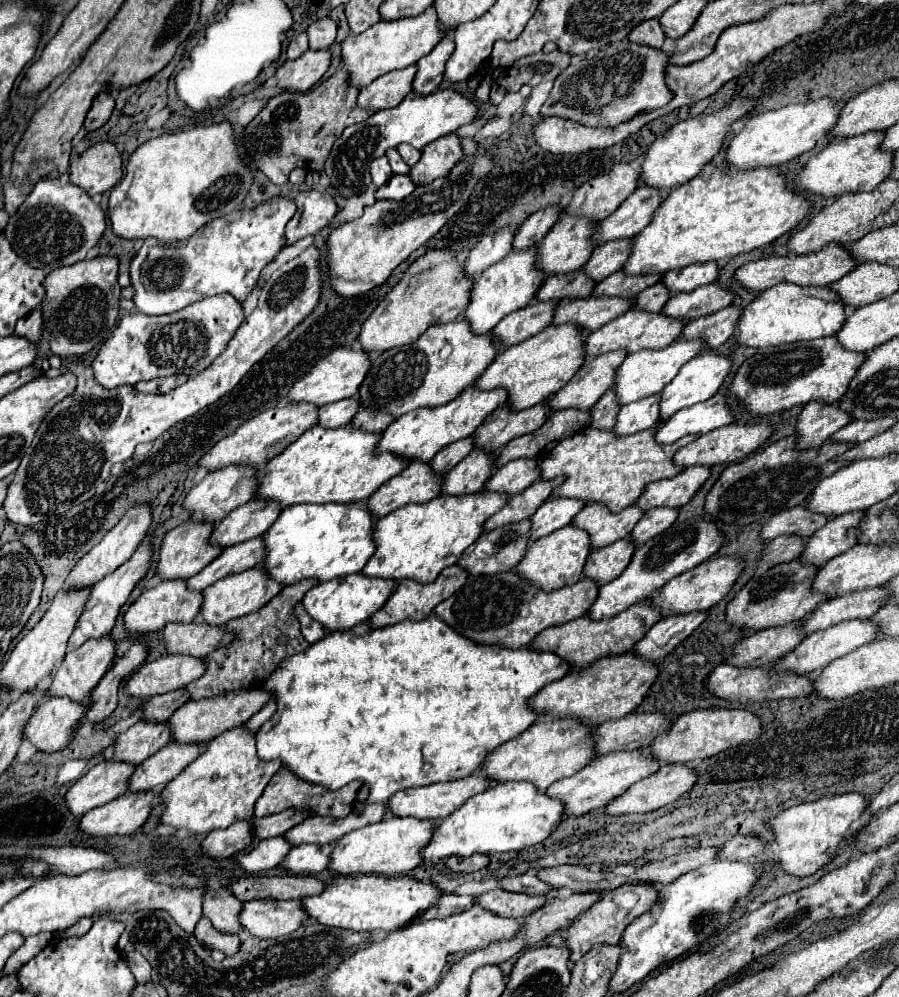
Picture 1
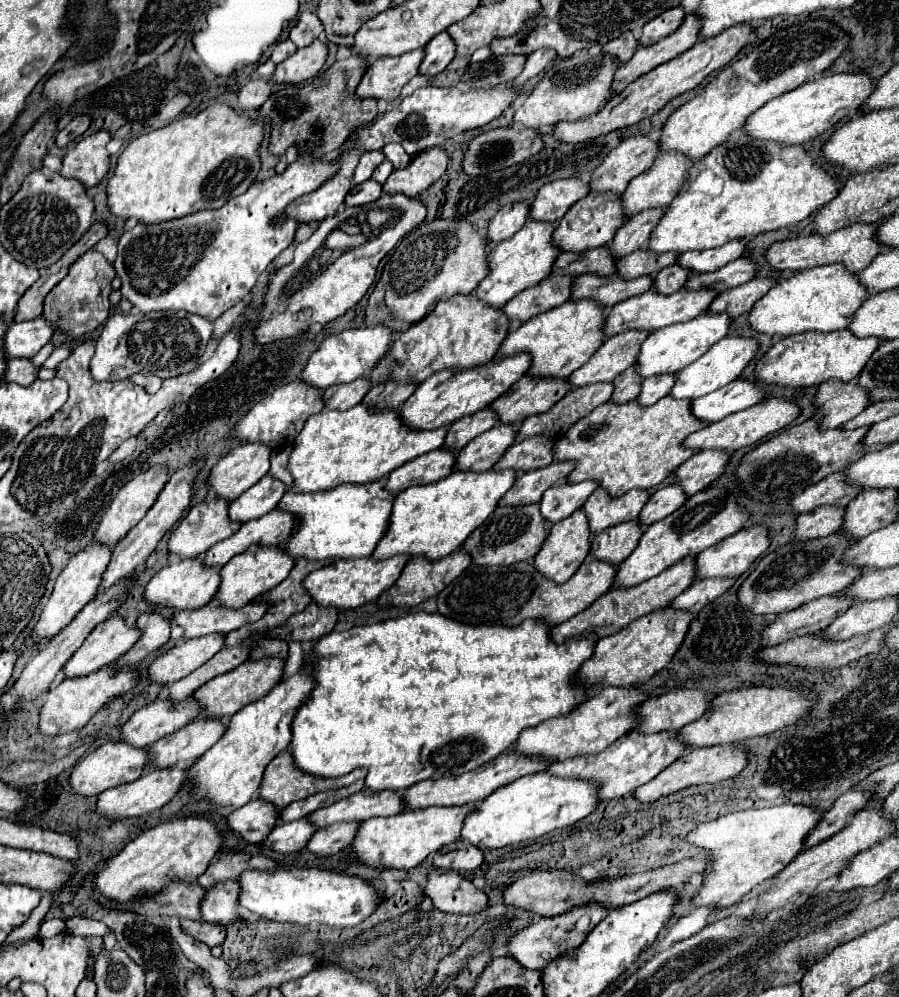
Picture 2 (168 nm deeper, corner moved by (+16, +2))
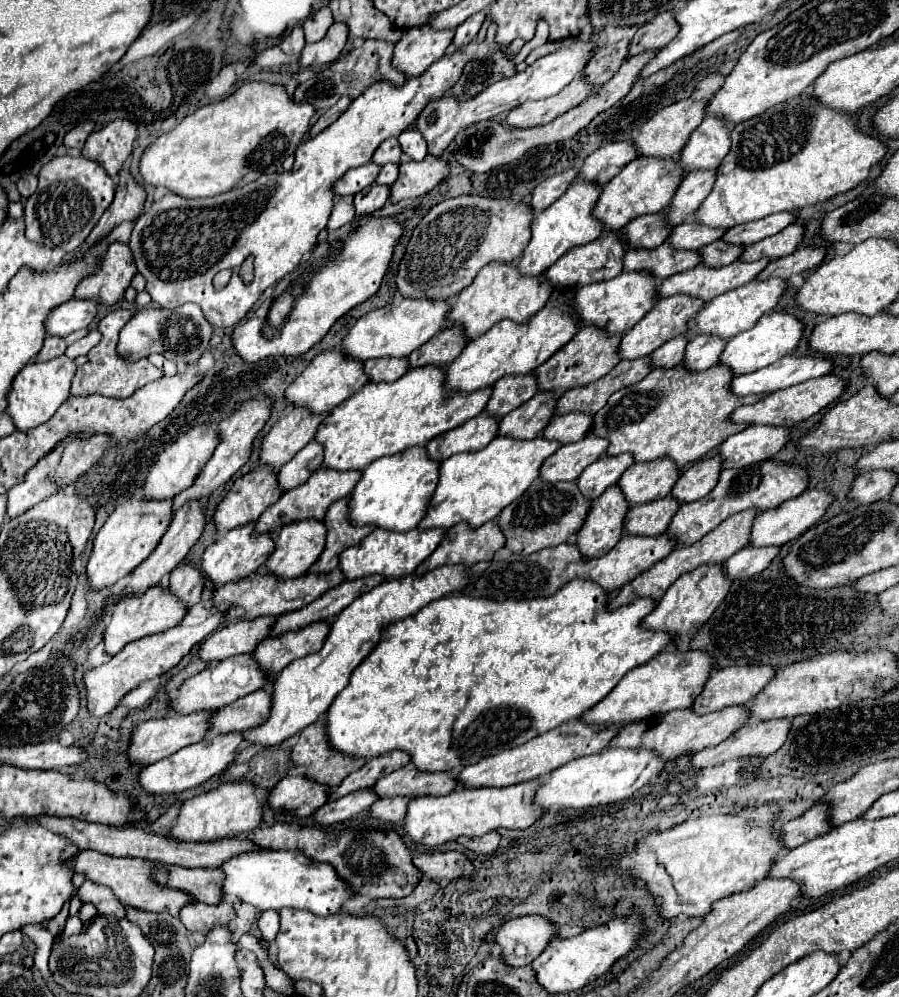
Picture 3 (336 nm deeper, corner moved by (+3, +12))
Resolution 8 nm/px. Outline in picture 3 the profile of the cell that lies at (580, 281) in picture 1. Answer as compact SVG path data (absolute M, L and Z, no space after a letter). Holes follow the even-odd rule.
M649 214L639 216L623 228L623 240L629 242L631 248L637 246L661 246L673 232L673 226L665 222L665 214Z

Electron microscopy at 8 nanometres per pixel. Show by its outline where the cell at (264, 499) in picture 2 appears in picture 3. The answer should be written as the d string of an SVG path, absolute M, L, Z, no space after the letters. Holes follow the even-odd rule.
M309 442L297 456L281 466L279 470L279 484L283 490L291 490L299 484L303 484L319 466L323 460L323 446L319 442Z

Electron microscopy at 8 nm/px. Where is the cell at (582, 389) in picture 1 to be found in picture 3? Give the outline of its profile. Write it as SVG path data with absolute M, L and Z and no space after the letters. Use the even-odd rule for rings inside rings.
M675 294L675 296L663 296L653 310L641 320L637 322L637 326L633 326L631 330L625 332L621 346L619 346L619 356L621 358L643 358L649 356L651 352L655 352L661 344L665 344L669 338L675 338L679 334L687 332L687 324L689 320L693 320L697 316L697 312L705 306L705 302L701 298L693 298L689 294Z

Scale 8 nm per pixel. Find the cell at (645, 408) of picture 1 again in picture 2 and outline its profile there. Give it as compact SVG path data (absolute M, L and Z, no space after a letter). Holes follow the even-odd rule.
M652 376L644 380L640 394L636 396L636 402L640 406L652 406L654 402L658 402L668 394L668 388L672 388L672 380L674 376Z

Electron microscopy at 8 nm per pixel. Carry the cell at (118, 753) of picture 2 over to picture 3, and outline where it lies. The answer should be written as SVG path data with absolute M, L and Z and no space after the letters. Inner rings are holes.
M199 710L199 712L191 712L191 714L177 714L177 712L173 712L173 714L167 714L161 720L143 722L133 732L133 744L129 748L129 760L147 766L147 764L153 764L157 760L163 760L163 758L175 754L183 746L201 742L209 734L213 714L215 714L215 710Z

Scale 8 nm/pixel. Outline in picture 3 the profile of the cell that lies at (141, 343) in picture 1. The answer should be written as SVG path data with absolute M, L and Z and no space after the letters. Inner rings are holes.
M185 304L177 310L165 308L147 308L131 318L131 322L121 330L119 338L119 354L129 360L141 360L149 354L163 354L175 364L193 364L201 358L203 352L209 350L209 338L213 328L205 322L201 308L197 304Z

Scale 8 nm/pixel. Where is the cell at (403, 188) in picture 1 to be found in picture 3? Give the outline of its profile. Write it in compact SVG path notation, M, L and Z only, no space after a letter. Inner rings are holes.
M369 186L361 192L355 194L355 216L369 216L373 212L377 212L379 208L385 206L387 198L389 198L389 186Z

